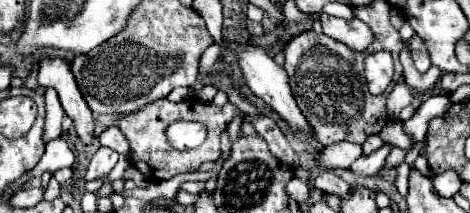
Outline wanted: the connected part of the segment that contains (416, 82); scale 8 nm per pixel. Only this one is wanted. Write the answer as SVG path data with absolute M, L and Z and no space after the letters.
M409 43L403 45L403 49L401 49L401 53L399 53L399 61L401 61L401 65L403 65L405 83L407 83L411 89L419 91L419 93L425 93L431 85L433 87L437 80L440 79L441 70L434 65L430 67L430 70L422 74L415 69L415 63L413 63L413 57L411 57L411 47L409 47Z

